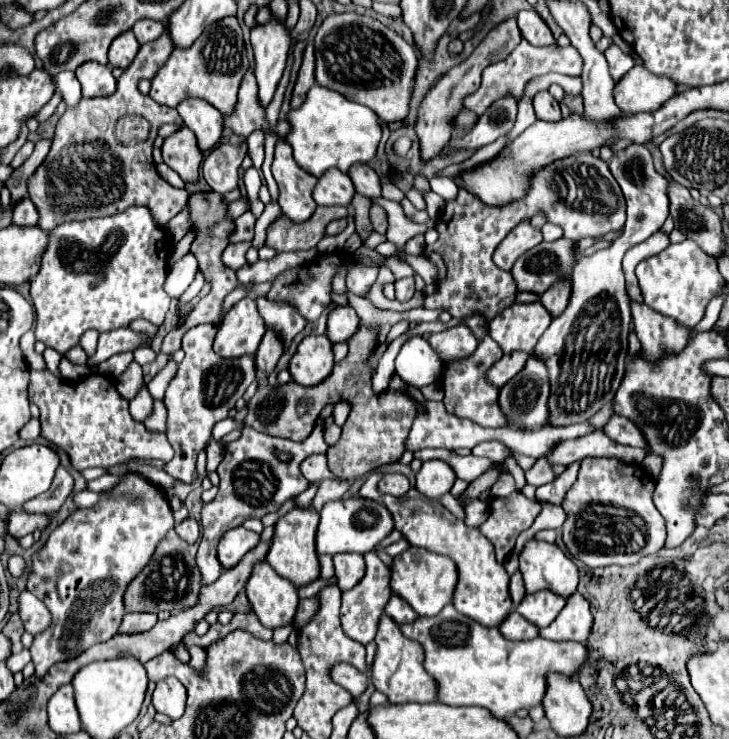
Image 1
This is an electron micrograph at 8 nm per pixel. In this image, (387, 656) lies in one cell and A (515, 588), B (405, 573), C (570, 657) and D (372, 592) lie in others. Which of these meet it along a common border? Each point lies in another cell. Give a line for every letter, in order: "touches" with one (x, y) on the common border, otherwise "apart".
A: apart
B: apart
C: touches (423, 659)
D: touches (377, 626)

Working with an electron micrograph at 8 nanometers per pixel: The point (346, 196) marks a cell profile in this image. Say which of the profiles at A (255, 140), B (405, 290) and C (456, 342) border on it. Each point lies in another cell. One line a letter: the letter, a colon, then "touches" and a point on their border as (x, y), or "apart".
A: apart
B: apart
C: apart

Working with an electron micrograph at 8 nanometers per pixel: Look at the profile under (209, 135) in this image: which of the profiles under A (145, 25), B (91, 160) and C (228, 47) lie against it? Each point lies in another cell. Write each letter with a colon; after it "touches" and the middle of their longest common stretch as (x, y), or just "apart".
A: apart
B: touches (180, 115)
C: touches (203, 99)

